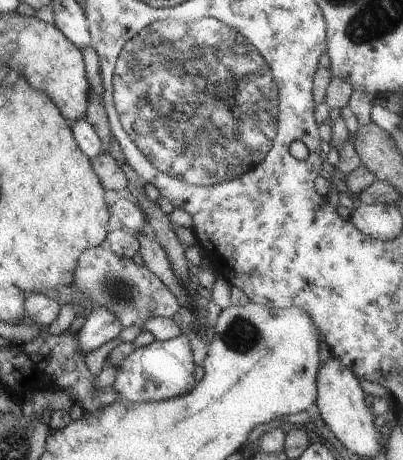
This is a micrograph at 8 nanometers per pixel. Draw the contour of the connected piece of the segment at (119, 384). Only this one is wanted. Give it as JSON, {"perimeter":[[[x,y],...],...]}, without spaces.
{"perimeter":[[[185,334],[177,335],[171,340],[159,342],[154,340],[150,345],[133,349],[121,363],[116,367],[112,389],[119,397],[131,402],[149,402],[170,399],[188,393],[195,385],[193,378],[195,365],[192,361],[192,354]]]}

